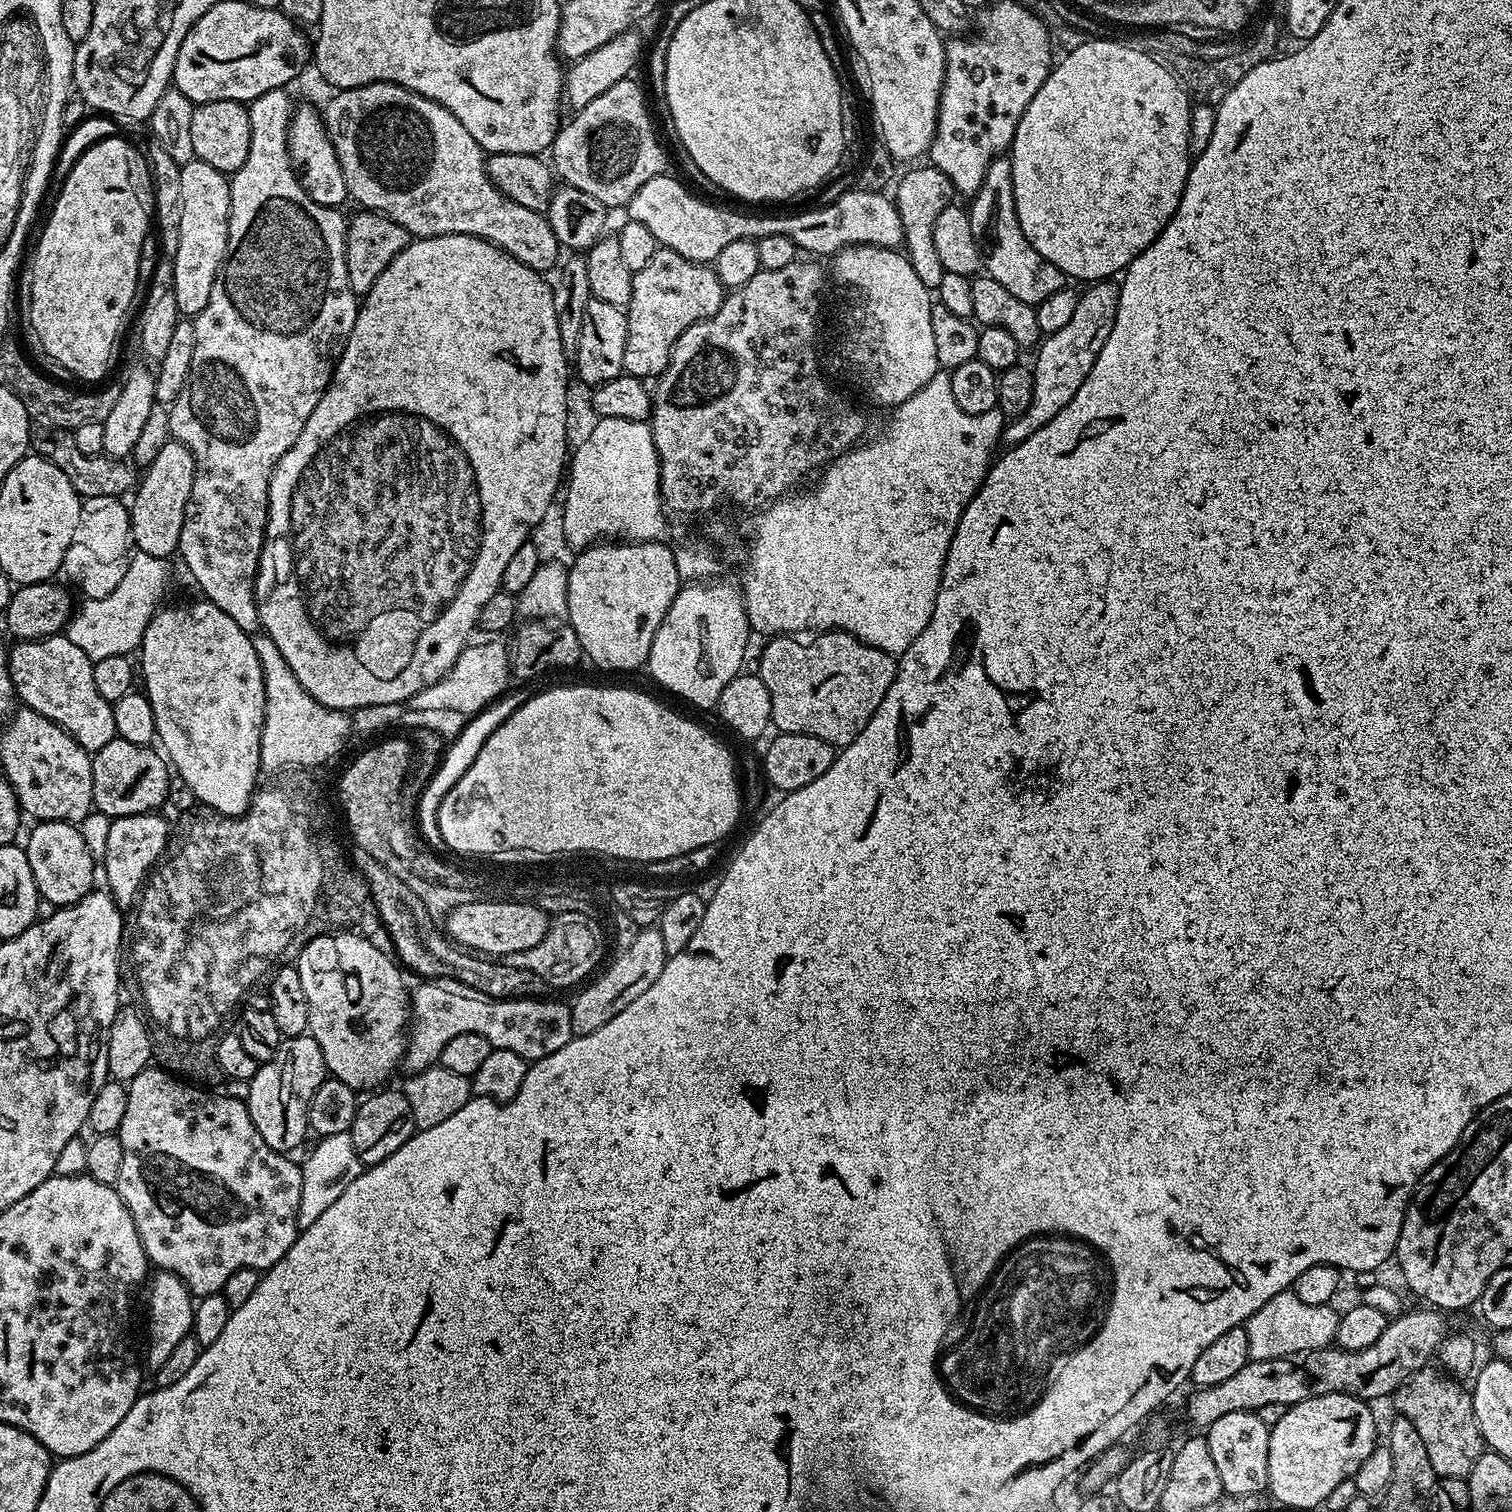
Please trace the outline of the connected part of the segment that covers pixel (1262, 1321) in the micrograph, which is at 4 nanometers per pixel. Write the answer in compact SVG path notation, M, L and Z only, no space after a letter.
M1290 1290L1274 1294L1274 1298L1266 1302L1266 1306L1260 1307L1245 1321L1247 1341L1250 1344L1249 1357L1253 1360L1286 1358L1329 1347L1336 1339L1341 1317L1341 1313L1334 1309L1332 1304L1309 1306Z

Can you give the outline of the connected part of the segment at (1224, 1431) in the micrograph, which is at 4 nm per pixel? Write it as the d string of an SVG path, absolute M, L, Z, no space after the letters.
M1255 1411L1251 1412L1234 1412L1225 1414L1218 1418L1216 1422L1206 1428L1206 1439L1210 1446L1210 1454L1214 1457L1214 1466L1218 1470L1218 1474L1222 1478L1222 1486L1225 1493L1230 1496L1256 1496L1263 1493L1268 1487L1268 1459L1270 1458L1270 1430L1266 1426L1266 1422L1262 1422L1262 1418Z

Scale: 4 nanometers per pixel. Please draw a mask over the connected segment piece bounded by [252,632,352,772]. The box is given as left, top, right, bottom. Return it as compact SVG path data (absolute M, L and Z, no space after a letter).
M263 632L255 633L252 636L252 645L255 648L255 653L259 656L259 661L262 662L263 668L263 680L266 686L266 710L264 711L264 722L262 730L262 746L260 747L260 763L261 767L268 772L274 772L274 762L272 758L306 758L306 766L312 767L316 760L322 760L324 757L334 756L343 751L342 746L345 744L349 734L352 734L352 720L347 713L342 713L334 708L324 707L320 702L313 698L312 695L298 682L298 678L295 678L293 670L290 666L286 665L286 658L282 657L282 653L279 651L278 646L274 645L274 640L265 635Z

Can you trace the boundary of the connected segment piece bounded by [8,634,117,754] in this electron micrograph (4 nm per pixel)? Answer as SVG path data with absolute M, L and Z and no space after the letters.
M64 634L13 643L8 654L16 700L65 728L89 754L95 754L106 742L117 739L112 704L94 687L92 665L92 660Z

